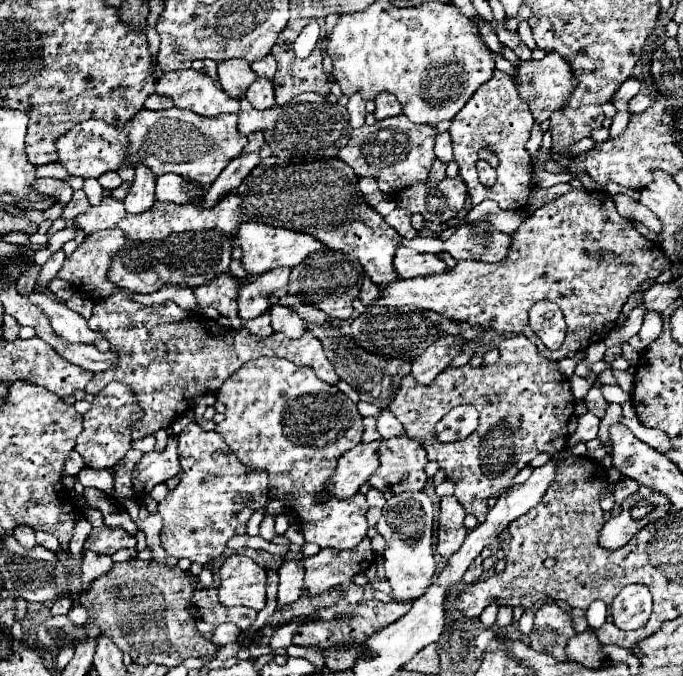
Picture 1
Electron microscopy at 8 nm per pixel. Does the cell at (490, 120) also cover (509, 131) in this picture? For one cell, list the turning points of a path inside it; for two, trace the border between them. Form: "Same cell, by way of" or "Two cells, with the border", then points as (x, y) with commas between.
Same cell, by way of (500, 125)

